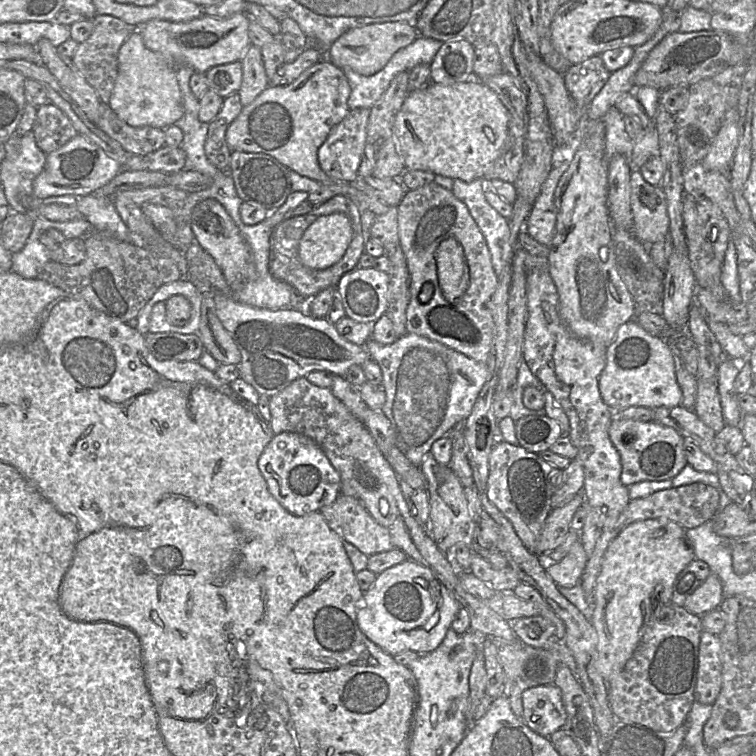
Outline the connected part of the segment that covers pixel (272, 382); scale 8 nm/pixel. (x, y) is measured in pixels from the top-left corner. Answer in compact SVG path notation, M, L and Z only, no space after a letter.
M213 291L213 298L216 314L241 354L241 361L237 365L239 377L253 386L260 395L268 397L276 395L291 382L305 377L312 371L326 371L333 375L344 376L350 366L362 366L370 358L365 346L358 346L343 339L335 325L327 318L315 318L299 307L277 310L257 308L237 302L215 291Z

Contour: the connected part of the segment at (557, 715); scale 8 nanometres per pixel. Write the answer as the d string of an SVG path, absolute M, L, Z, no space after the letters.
M541 685L522 694L522 720L537 734L549 737L561 729L566 721L566 711L561 690L551 685Z

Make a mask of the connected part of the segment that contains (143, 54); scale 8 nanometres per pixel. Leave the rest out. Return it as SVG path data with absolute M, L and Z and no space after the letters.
M139 28L129 35L119 49L118 74L108 105L122 121L132 127L166 129L184 114L177 66L163 55L148 49Z

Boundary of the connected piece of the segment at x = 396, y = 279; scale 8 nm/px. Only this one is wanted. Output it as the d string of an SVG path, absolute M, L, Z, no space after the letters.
M400 245L385 255L390 261L389 269L386 272L389 275L389 285L387 291L388 305L385 314L392 321L394 331L400 338L407 333L406 309L410 300L410 277L405 255Z

